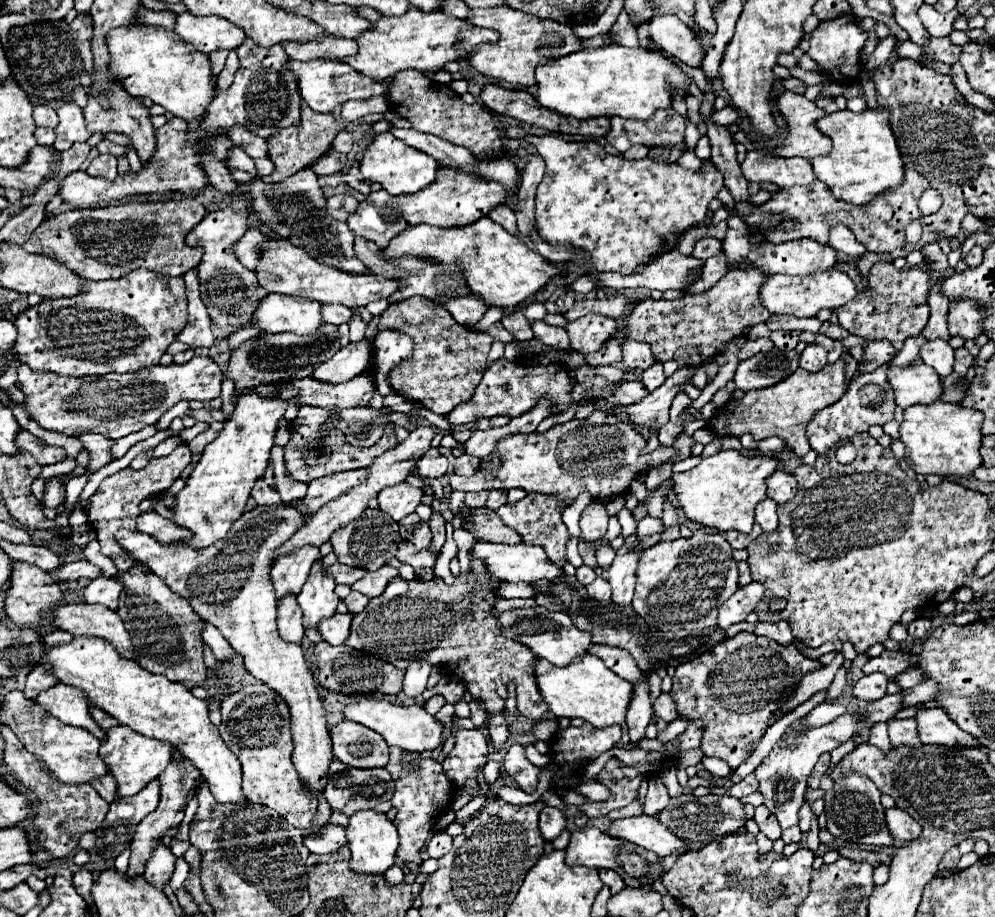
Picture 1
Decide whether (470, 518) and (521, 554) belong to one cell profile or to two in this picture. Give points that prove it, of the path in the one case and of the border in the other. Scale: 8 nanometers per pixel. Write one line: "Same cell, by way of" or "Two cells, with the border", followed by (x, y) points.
Two cells, with the border (477, 540), (510, 545), (522, 543)

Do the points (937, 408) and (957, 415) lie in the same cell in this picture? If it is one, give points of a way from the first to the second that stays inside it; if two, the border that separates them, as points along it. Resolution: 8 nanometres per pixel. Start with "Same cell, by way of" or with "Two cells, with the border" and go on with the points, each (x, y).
Same cell, by way of (944, 419)

